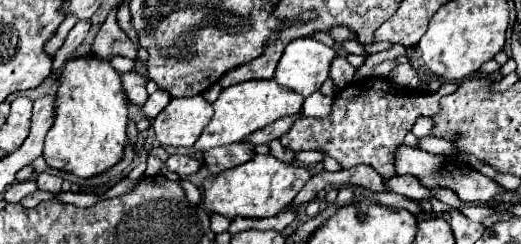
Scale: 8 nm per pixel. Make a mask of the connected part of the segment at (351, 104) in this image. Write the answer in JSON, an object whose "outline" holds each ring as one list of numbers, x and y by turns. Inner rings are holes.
{"outline":[[383,78,359,80,333,96,333,108,327,118,302,115,280,141,293,152,325,152,341,162,343,168,367,164,373,166,383,178,393,178,395,152,403,144,405,134,411,132,419,116,435,116,439,112,439,98,439,94,431,92,401,90]]}

